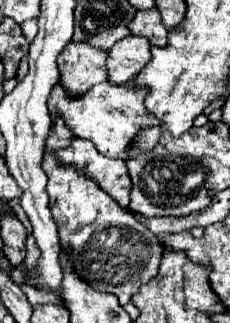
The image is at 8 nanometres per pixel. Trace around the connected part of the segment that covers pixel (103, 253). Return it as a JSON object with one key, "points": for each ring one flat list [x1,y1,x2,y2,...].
{"points":[[56,118,52,122,46,140,46,154,42,158,42,168,48,176,46,192,50,198,50,210,58,222,62,246,68,248,76,274,94,290,116,294,124,306,144,282,158,274,164,248,160,240,142,222,138,222,130,210,120,208,114,198,110,198,90,176,86,176,84,168,62,164,58,160,56,152,66,148,72,138,74,136,64,126,62,118]]}

